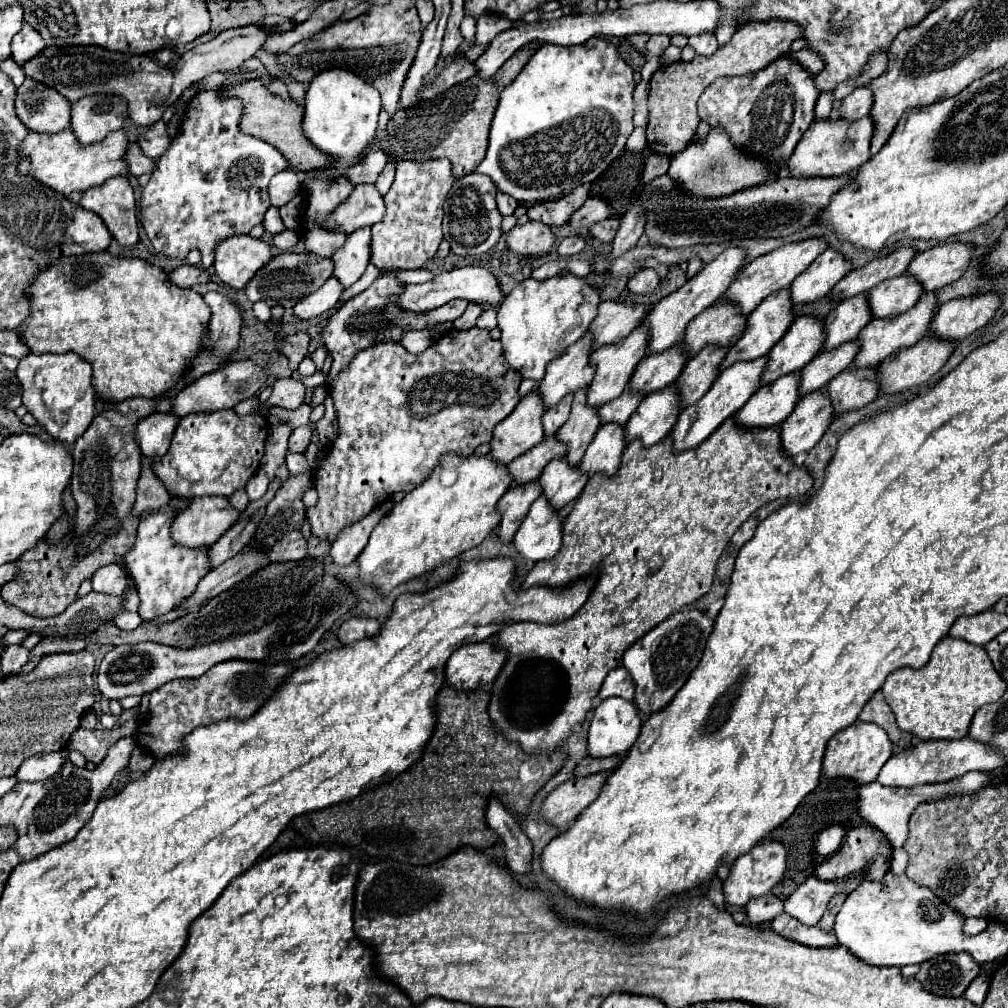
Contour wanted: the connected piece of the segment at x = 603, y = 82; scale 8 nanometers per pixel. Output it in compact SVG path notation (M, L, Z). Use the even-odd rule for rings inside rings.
M591 37L587 43L573 45L573 47L559 47L559 45L553 45L553 43L541 43L537 47L537 51L531 55L531 59L527 61L527 65L523 67L523 71L513 79L511 85L507 85L503 89L497 111L495 111L495 117L493 117L493 123L491 123L487 155L475 171L483 173L483 175L489 175L501 193L507 193L507 195L511 195L513 199L517 199L521 203L551 201L555 197L567 195L577 185L595 181L623 153L627 137L633 133L633 91L635 91L633 69L621 59L621 55L617 51L617 45L613 45L611 41L607 41L603 37Z

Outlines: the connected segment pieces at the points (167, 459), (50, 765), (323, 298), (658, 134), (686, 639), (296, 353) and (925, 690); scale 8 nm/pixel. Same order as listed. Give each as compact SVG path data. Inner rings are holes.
M233 409L191 413L181 417L167 455L163 455L161 463L155 463L153 471L171 495L187 499L203 495L231 497L259 469L267 435L269 423L261 415L241 417Z
M69 749L49 755L35 755L23 761L23 765L17 771L17 777L19 781L43 781L59 773L63 769L63 763L67 761L69 761Z
M331 277L327 279L327 283L323 287L319 287L319 291L307 295L307 299L299 301L295 307L293 307L293 313L299 317L299 319L311 319L311 317L317 317L325 311L329 311L341 297L343 293L343 287L341 283Z
M775 17L765 19L765 21L749 21L749 23L743 23L735 31L731 41L725 43L723 47L719 47L713 55L709 55L709 57L697 55L689 63L679 61L679 63L659 67L649 81L649 85L651 85L649 125L647 125L649 149L653 153L661 153L661 155L669 155L669 157L683 151L691 143L691 139L697 131L697 123L699 123L697 99L715 79L755 73L755 71L767 67L773 59L789 53L791 43L801 37L803 37L803 27L793 21L775 19Z
M683 609L661 621L639 641L635 641L623 655L623 667L633 675L635 681L635 705L641 713L653 715L661 711L675 693L685 685L691 671L701 661L707 647L707 639L713 631L713 619L701 609Z
M295 331L289 335L281 335L281 353L289 359L289 369L297 371L297 365L305 359L309 347L309 333L307 331Z
M945 637L935 645L933 655L925 667L899 669L899 671L891 673L885 679L881 691L885 695L887 705L895 713L899 729L903 729L911 735L917 735L919 739L925 739L925 741L927 739L963 739L963 737L967 737L975 711L979 707L983 707L987 703L995 703L999 697L1003 697L1003 693L1007 691L1007 683L993 669L987 651L981 645L971 645L967 641Z

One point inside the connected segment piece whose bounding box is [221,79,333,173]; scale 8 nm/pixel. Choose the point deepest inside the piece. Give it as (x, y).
(267, 116)

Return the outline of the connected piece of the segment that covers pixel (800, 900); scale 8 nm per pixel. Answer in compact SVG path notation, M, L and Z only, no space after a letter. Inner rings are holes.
M807 877L785 899L785 911L805 925L817 925L829 905L829 899L835 893L855 889L859 883L861 879L855 879L855 877L849 877L845 881L835 881L835 883L827 883L817 877Z

